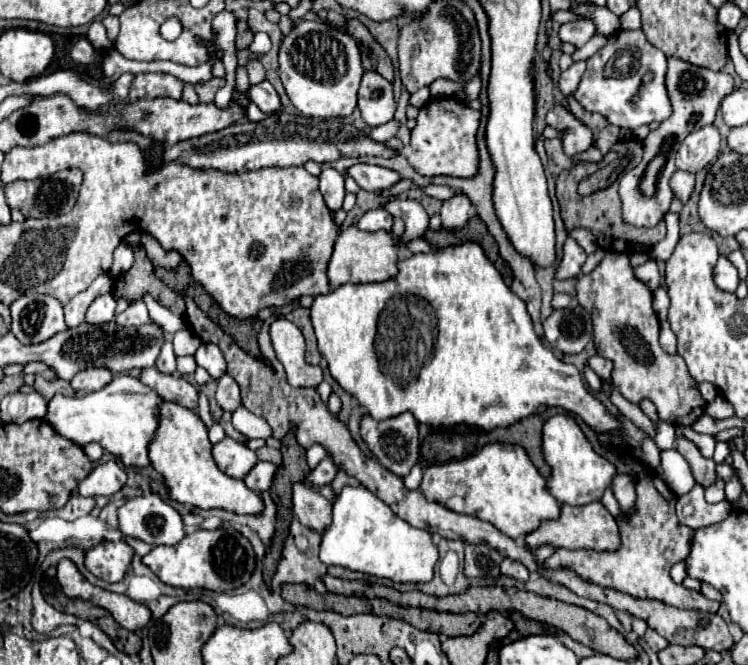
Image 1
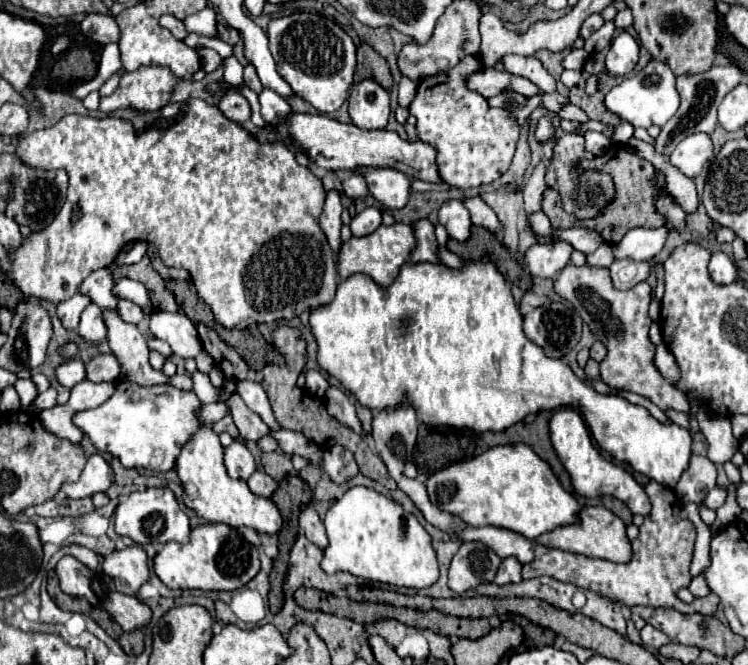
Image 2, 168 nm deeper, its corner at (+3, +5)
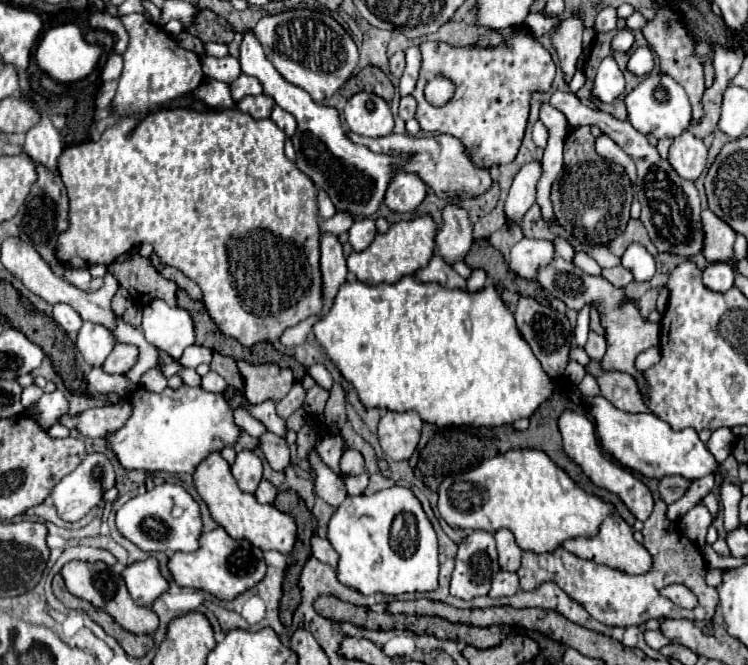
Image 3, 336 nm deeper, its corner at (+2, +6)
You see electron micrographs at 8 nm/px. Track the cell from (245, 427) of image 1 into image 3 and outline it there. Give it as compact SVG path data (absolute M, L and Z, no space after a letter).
M310 448L310 452L308 452L306 458L308 458L308 464L310 464L310 468L312 468L314 476L316 476L316 480L314 480L316 494L322 500L326 500L328 504L332 504L332 506L338 508L344 502L344 498L348 496L346 488L344 488L344 484L340 480L340 476L328 464L324 464L324 460L320 458L320 454L318 454L316 448Z

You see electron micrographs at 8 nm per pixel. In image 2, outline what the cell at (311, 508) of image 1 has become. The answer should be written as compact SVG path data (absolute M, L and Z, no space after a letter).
M303 505L301 507L301 515L299 515L299 529L303 531L303 535L317 545L319 549L325 549L327 543L327 535L325 535L325 527L323 521L319 519L317 511L311 505Z

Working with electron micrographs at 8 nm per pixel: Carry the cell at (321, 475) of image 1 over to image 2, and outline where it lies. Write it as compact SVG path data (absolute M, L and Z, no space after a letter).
M339 445L325 451L325 455L323 455L323 471L331 477L333 483L339 483L339 485L351 481L359 473L357 463L353 459L353 453L339 447Z

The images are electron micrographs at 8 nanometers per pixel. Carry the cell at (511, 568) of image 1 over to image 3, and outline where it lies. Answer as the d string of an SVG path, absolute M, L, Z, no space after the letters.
M500 570L492 582L492 588L488 592L490 598L500 598L500 596L514 596L518 592L518 576L508 570Z

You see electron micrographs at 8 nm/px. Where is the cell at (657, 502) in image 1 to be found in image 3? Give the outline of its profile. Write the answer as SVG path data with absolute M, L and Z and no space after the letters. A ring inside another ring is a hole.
M656 498L654 512L644 522L644 548L652 556L652 568L646 574L626 574L622 570L608 568L604 564L596 564L592 560L582 560L576 554L570 554L562 548L556 548L554 552L524 552L522 554L522 566L518 568L520 588L522 590L534 590L542 582L556 582L570 598L584 604L584 608L608 626L640 626L650 618L688 618L688 620L710 620L714 616L714 610L718 606L718 592L716 588L706 586L706 560L700 554L698 546L666 516L666 502L662 498ZM666 584L684 584L688 586L696 598L698 606L694 610L684 610L676 606L672 600L660 594L660 590Z

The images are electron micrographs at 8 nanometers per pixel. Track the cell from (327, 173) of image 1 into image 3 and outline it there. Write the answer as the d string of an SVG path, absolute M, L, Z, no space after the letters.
M324 232L320 244L322 244L322 258L320 258L322 282L324 282L324 290L326 290L326 300L332 302L338 288L346 282L346 274L348 274L346 256L344 256L338 236L332 232Z

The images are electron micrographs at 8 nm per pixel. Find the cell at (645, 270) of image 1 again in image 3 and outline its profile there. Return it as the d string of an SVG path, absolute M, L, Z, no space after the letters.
M624 266L604 268L604 270L602 270L602 276L604 276L604 278L606 278L610 284L614 284L614 286L620 286L620 288L628 286L628 284L634 280L632 272L630 272L628 268L624 268Z

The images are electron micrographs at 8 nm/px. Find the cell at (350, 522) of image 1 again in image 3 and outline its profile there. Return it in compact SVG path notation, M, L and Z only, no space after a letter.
M402 486L380 490L374 494L348 496L328 522L328 540L338 552L340 560L336 576L342 584L360 590L362 594L404 594L404 592L430 592L438 588L438 542L436 532L426 518L418 498Z

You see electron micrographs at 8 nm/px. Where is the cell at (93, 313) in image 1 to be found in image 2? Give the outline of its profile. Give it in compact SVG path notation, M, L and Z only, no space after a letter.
M91 303L83 313L81 313L81 323L79 323L79 335L89 341L89 343L103 343L105 341L105 323L101 317L101 309Z

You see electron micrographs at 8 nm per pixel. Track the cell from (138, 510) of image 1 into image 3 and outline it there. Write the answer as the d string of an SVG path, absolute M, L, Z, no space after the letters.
M160 484L142 496L128 500L116 512L118 532L144 552L194 552L202 534L198 502L180 484Z

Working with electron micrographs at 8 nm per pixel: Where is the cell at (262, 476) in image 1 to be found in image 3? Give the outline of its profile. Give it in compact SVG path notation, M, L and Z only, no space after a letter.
M262 480L262 482L258 484L258 488L256 488L254 496L256 496L256 500L258 500L260 504L270 504L270 502L274 502L276 492L278 492L278 490L276 490L276 486L274 486L272 482Z

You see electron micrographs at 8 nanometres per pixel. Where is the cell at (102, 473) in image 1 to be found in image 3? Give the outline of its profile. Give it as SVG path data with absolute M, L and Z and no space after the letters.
M88 454L84 458L84 462L74 470L70 472L68 476L64 476L52 490L50 498L52 498L52 504L56 506L60 518L68 520L68 522L76 522L80 520L90 508L94 508L102 494L106 490L110 490L114 486L114 468L112 468L112 462L104 456L104 454Z

